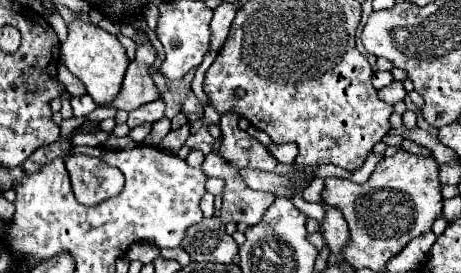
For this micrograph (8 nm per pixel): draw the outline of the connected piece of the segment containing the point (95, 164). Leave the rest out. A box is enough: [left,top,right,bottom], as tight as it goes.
[65,154,123,206]

